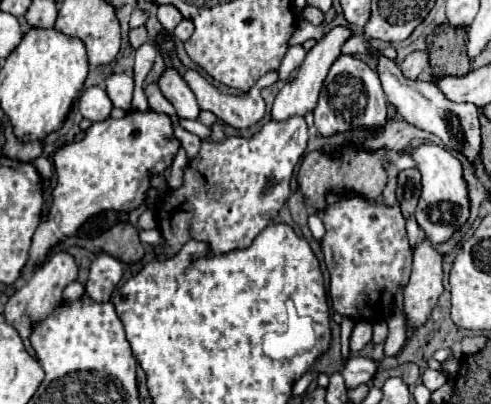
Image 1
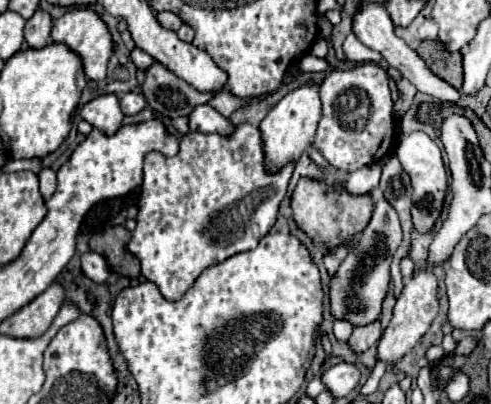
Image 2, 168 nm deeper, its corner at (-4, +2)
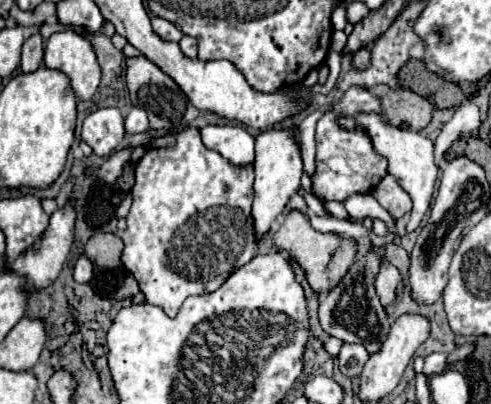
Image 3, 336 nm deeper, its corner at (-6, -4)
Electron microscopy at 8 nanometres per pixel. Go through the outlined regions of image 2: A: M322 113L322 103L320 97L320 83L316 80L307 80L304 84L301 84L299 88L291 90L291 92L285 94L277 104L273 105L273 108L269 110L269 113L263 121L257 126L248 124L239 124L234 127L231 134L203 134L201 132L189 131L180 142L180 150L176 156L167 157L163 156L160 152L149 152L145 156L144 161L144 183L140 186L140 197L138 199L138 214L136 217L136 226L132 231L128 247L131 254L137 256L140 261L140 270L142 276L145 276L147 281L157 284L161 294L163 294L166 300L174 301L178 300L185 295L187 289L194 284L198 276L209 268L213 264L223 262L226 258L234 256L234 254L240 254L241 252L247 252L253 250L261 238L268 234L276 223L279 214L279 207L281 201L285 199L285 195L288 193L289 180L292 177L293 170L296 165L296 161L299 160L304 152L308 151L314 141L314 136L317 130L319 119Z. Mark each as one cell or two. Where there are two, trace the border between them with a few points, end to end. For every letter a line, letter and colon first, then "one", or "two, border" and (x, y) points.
A: two, border (258, 126), (264, 149), (264, 163), (270, 171), (275, 171), (288, 161), (295, 161)

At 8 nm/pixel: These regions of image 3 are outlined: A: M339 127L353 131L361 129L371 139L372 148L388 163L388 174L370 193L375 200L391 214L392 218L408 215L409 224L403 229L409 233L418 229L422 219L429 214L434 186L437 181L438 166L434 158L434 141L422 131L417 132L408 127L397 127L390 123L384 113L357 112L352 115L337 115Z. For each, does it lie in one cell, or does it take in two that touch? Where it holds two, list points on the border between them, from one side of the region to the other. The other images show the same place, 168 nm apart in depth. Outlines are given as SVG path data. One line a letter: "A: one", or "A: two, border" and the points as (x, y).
A: two, border (388, 174), (394, 178), (396, 183), (410, 198), (411, 209), (408, 215)

